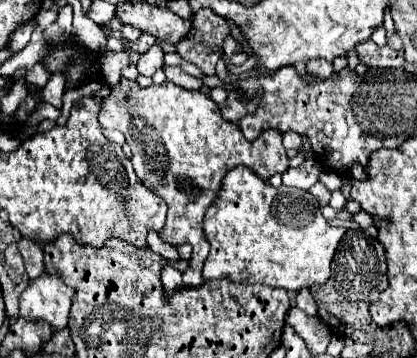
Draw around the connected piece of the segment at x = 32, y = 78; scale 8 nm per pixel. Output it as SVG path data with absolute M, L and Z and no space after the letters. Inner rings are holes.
M33 69L25 75L25 83L33 83L33 87L43 87L49 81L49 75L45 69Z

